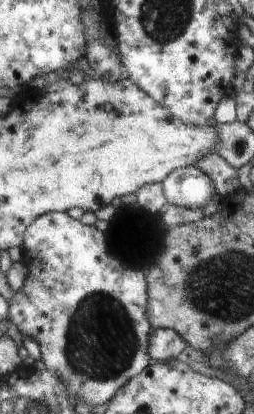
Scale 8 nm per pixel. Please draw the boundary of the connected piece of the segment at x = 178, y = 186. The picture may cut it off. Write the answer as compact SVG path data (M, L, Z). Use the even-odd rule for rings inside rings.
M185 166L170 173L161 187L168 205L202 210L216 195L215 184L204 171L195 166Z

